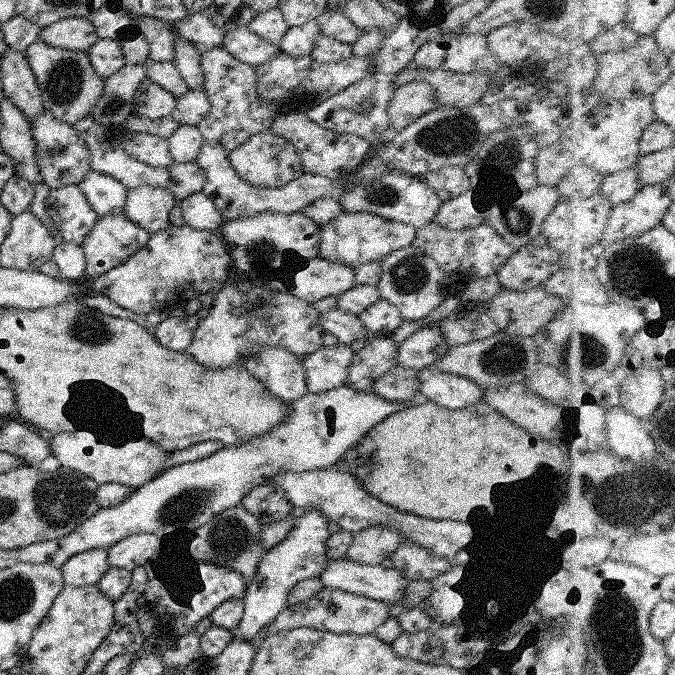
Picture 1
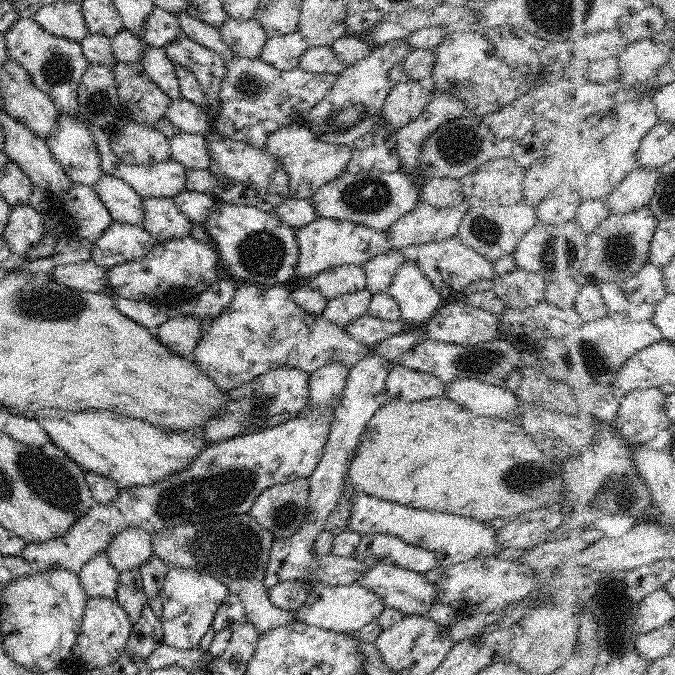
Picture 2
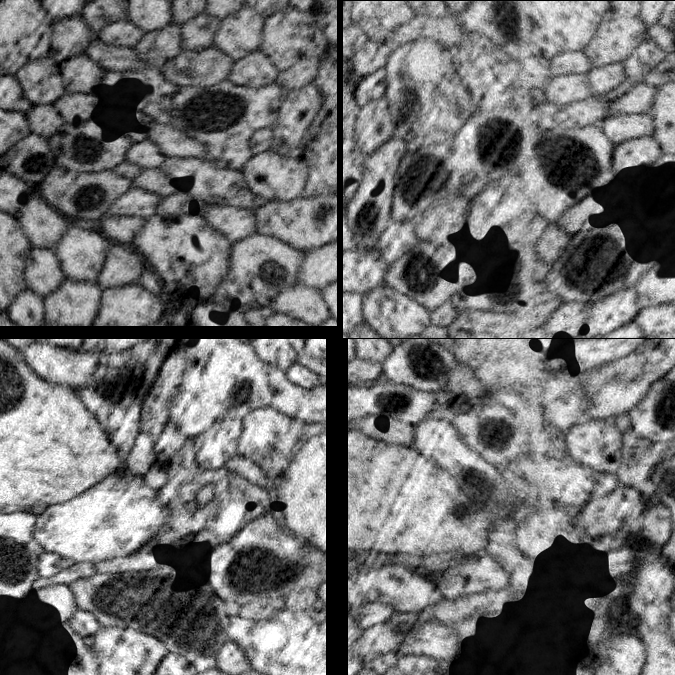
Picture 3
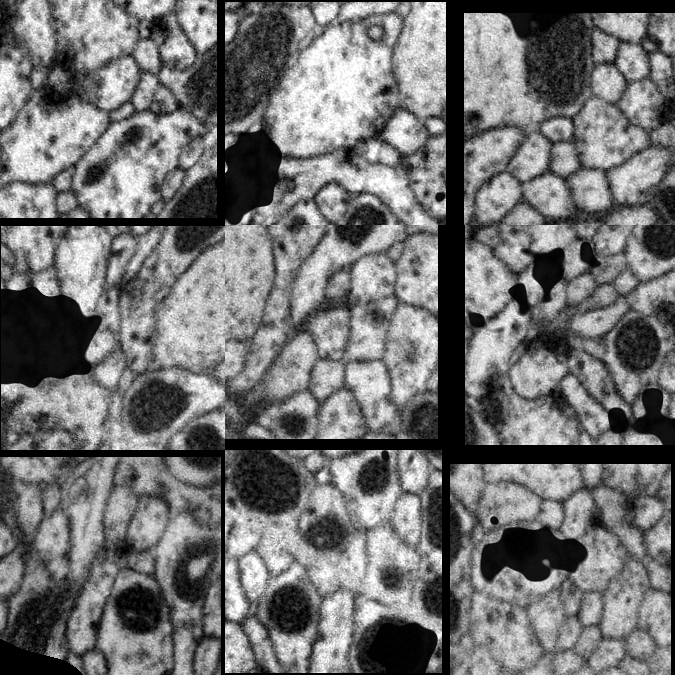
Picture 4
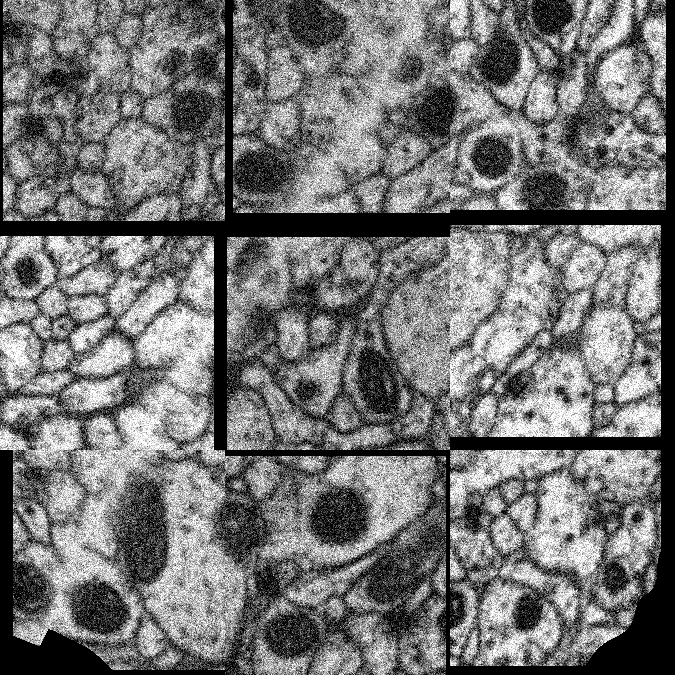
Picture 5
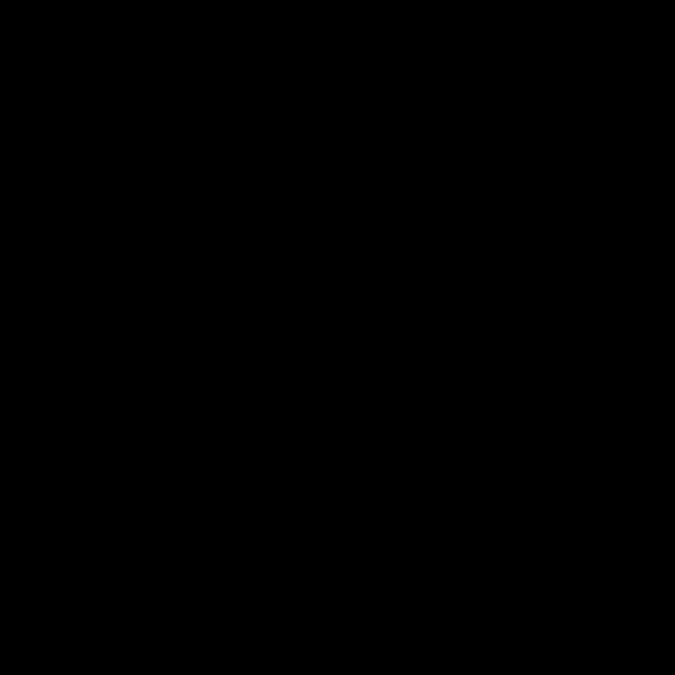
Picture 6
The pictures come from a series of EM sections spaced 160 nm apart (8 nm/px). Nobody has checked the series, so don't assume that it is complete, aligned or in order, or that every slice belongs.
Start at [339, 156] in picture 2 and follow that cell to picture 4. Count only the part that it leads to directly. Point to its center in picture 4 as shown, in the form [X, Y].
[542, 364]

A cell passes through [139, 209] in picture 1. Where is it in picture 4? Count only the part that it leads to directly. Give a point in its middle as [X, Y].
[523, 220]

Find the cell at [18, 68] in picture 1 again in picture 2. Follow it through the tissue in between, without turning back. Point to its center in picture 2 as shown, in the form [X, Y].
[23, 99]

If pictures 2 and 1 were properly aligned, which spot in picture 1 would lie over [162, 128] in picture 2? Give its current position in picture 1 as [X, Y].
[168, 132]

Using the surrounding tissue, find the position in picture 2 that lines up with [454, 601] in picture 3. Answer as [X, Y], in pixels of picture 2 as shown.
[462, 560]

